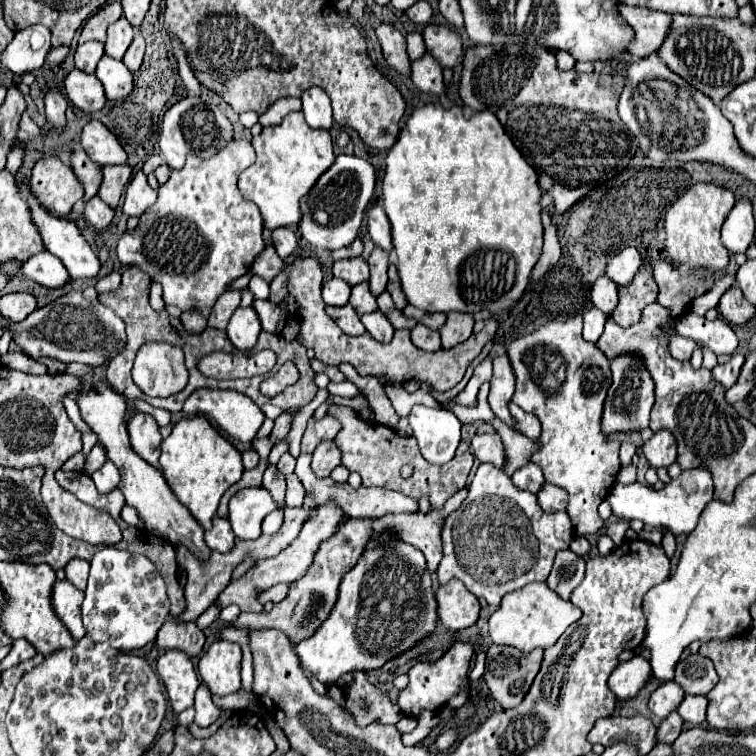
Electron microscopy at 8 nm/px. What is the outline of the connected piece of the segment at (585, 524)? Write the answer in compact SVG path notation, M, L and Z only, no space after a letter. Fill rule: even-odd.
M572 317L564 323L548 321L534 333L514 339L508 345L506 353L510 357L510 365L516 377L516 393L512 401L524 411L536 415L542 425L538 449L532 453L530 461L544 471L544 479L548 483L566 489L566 513L572 519L574 533L580 537L598 533L604 525L602 517L598 515L598 505L608 497L608 491L612 489L620 471L620 443L608 443L608 435L604 435L600 429L604 399L612 383L608 357L596 345L582 339L582 317ZM536 347L548 347L552 351L558 351L566 361L568 377L554 395L546 395L542 389L538 389L522 361L522 357Z

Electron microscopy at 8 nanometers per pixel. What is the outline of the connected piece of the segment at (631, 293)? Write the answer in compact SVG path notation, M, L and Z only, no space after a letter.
M644 259L634 279L628 285L618 287L618 305L612 311L612 319L620 327L630 327L632 323L640 321L642 309L654 303L656 297L658 297L658 285L652 275L652 263Z

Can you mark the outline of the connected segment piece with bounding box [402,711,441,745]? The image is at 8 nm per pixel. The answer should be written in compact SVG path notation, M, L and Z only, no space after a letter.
M422 711L420 717L416 717L416 721L418 721L416 729L412 733L408 733L408 735L402 735L404 745L416 745L422 739L426 739L434 731L434 727L441 722L441 718L438 714L432 713L432 711Z

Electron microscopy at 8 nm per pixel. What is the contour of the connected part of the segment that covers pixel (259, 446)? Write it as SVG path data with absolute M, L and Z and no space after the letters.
M262 437L262 439L256 439L256 441L252 443L252 447L254 447L254 451L256 451L262 459L268 459L268 453L270 453L270 449L272 449L274 445L270 443L270 437Z

